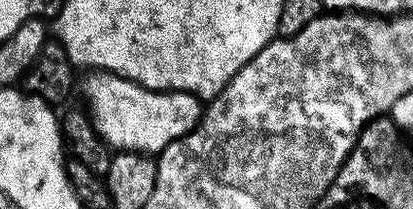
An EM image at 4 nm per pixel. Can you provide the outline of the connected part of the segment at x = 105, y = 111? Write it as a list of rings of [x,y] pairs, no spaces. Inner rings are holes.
[[[91,70],[86,74],[88,76],[83,80],[83,96],[87,99],[85,108],[98,139],[108,149],[154,153],[156,149],[161,150],[169,146],[186,132],[192,132],[203,115],[204,105],[192,92],[156,91],[154,87],[143,86],[138,89],[139,96],[131,100],[127,92],[103,92],[103,84],[116,83],[117,77],[114,72]],[[115,104],[120,104],[123,109],[119,109]]]

